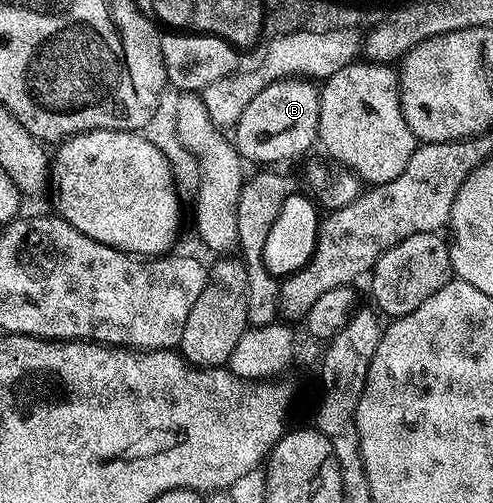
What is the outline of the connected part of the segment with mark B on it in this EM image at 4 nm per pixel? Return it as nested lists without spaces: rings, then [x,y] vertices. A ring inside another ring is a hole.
[[[289,77],[285,81],[271,83],[271,87],[263,87],[263,91],[259,91],[259,95],[247,103],[243,115],[239,115],[237,125],[231,130],[231,140],[237,147],[238,155],[246,162],[254,161],[257,167],[273,167],[276,161],[291,161],[303,156],[312,145],[318,144],[320,98],[318,86],[312,80],[299,77]]]

